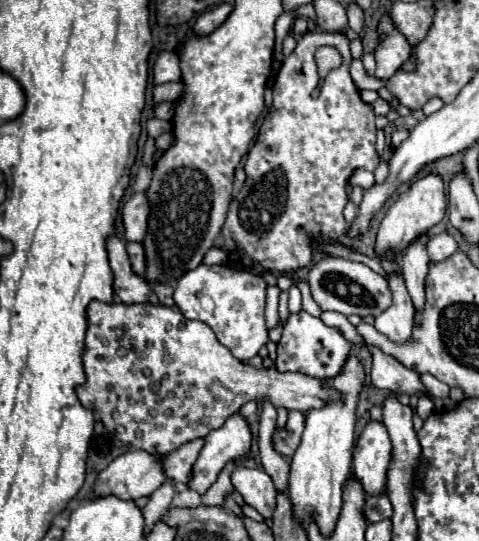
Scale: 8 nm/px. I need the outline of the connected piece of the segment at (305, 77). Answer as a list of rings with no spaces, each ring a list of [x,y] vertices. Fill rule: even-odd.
[[[306,32],[304,36],[298,38],[298,44],[296,44],[294,52],[282,62],[282,68],[280,68],[280,72],[278,72],[276,82],[274,82],[274,88],[272,88],[274,102],[272,102],[272,106],[270,106],[270,110],[268,110],[268,114],[266,114],[266,118],[264,118],[264,122],[262,122],[262,126],[260,126],[258,138],[256,138],[254,146],[250,148],[248,158],[246,158],[246,164],[244,164],[246,182],[244,182],[242,190],[232,198],[230,210],[228,210],[224,228],[222,228],[222,244],[220,244],[220,248],[226,250],[226,252],[236,252],[240,264],[244,264],[244,266],[248,266],[248,268],[252,268],[252,266],[262,266],[264,270],[268,270],[268,272],[272,272],[272,274],[286,274],[286,276],[288,276],[288,274],[294,274],[294,272],[300,270],[300,268],[310,266],[312,256],[314,256],[314,252],[316,252],[314,242],[310,242],[312,236],[322,234],[322,236],[326,236],[326,240],[336,240],[336,238],[340,238],[340,236],[344,234],[344,230],[346,230],[348,224],[346,224],[346,220],[344,220],[342,210],[344,210],[344,206],[346,206],[346,202],[348,202],[348,200],[346,200],[346,184],[348,184],[348,178],[352,176],[352,172],[354,172],[356,168],[364,168],[364,170],[374,172],[374,168],[376,168],[378,162],[380,162],[380,156],[376,154],[376,148],[374,148],[374,144],[376,144],[374,112],[372,112],[372,108],[370,108],[368,104],[362,102],[360,92],[358,92],[358,88],[354,86],[354,82],[352,82],[352,78],[350,78],[350,74],[348,74],[350,62],[352,62],[352,56],[350,56],[350,48],[348,48],[348,38],[342,36],[342,34],[334,34],[334,32],[332,32],[332,34],[330,34],[330,32],[328,32],[328,34],[326,34],[326,32]],[[320,46],[334,46],[334,48],[340,52],[340,56],[342,56],[342,64],[340,64],[338,68],[330,70],[324,78],[320,78],[318,66],[316,66],[316,60],[314,60],[314,54],[316,54],[316,50],[318,50]]]

